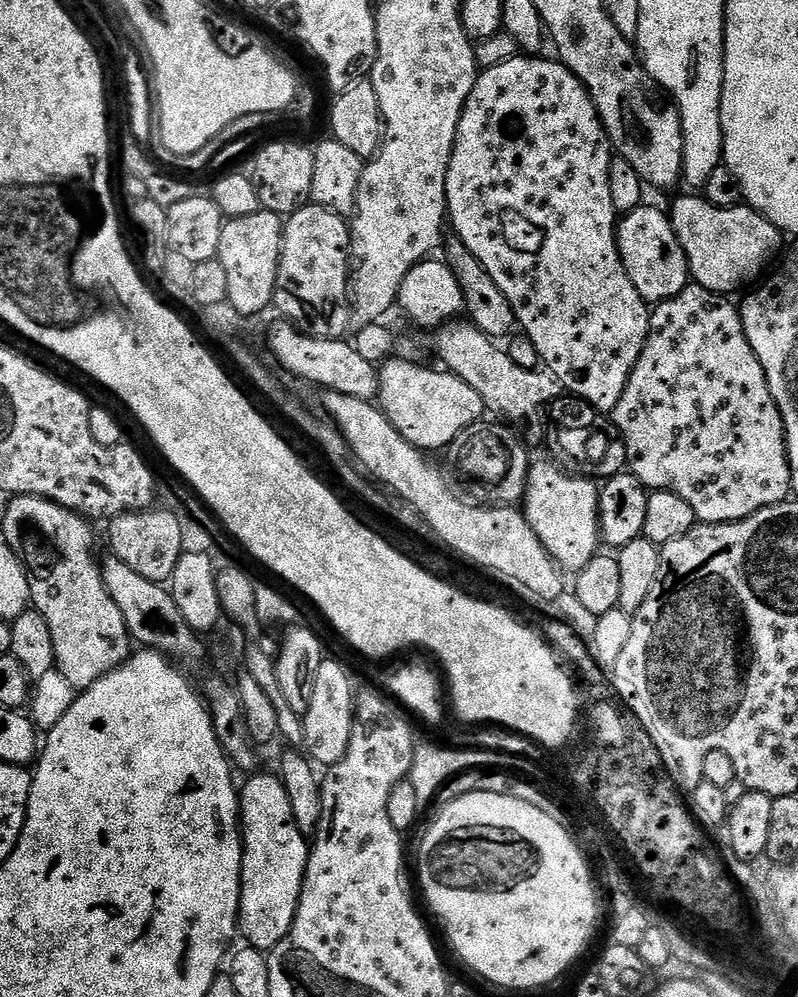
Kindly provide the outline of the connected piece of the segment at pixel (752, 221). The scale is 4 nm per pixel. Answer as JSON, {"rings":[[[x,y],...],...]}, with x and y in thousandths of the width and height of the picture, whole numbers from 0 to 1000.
{"rings":[[[862,196],[867,197],[852,197],[843,203],[840,220],[845,235],[862,260],[866,280],[885,291],[904,295],[917,295],[912,293],[932,288],[936,290],[944,283],[951,282],[959,276],[957,268],[967,260],[971,262],[979,252],[977,230],[944,209],[934,208],[932,213],[914,211],[895,207],[881,196]]]}

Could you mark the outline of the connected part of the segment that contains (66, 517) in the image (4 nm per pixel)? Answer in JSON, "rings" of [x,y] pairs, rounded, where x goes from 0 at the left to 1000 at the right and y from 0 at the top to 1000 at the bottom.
{"rings":[[[16,497],[14,501],[9,503],[10,511],[5,514],[5,538],[3,538],[4,545],[8,545],[13,548],[13,552],[18,552],[18,556],[23,556],[23,560],[28,564],[28,568],[31,572],[35,573],[35,583],[38,584],[38,596],[40,597],[39,609],[44,611],[44,613],[50,614],[53,616],[53,620],[58,620],[58,628],[63,628],[63,640],[68,644],[68,656],[70,657],[70,670],[78,676],[78,680],[83,680],[83,684],[88,684],[88,688],[96,692],[104,692],[112,690],[118,684],[123,684],[125,681],[132,678],[135,674],[142,674],[143,671],[149,670],[152,666],[155,665],[157,662],[160,661],[163,657],[163,651],[160,651],[160,646],[163,647],[163,639],[160,637],[160,629],[158,628],[158,624],[153,620],[153,612],[148,612],[148,608],[143,604],[143,600],[138,600],[138,596],[133,592],[133,588],[130,587],[130,581],[128,580],[128,576],[125,575],[127,567],[123,565],[123,558],[120,562],[120,538],[115,535],[117,527],[112,525],[107,519],[96,518],[95,515],[89,514],[88,512],[83,512],[78,508],[73,508],[68,504],[63,504],[61,502],[54,502],[50,497]]]}

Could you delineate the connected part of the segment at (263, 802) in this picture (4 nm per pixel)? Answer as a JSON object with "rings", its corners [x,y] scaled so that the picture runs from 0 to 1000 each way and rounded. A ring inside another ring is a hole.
{"rings":[[[316,776],[299,791],[301,840],[306,843],[301,882],[299,938],[305,946],[335,957],[358,941],[373,913],[387,844],[368,824],[363,800],[350,777]]]}

